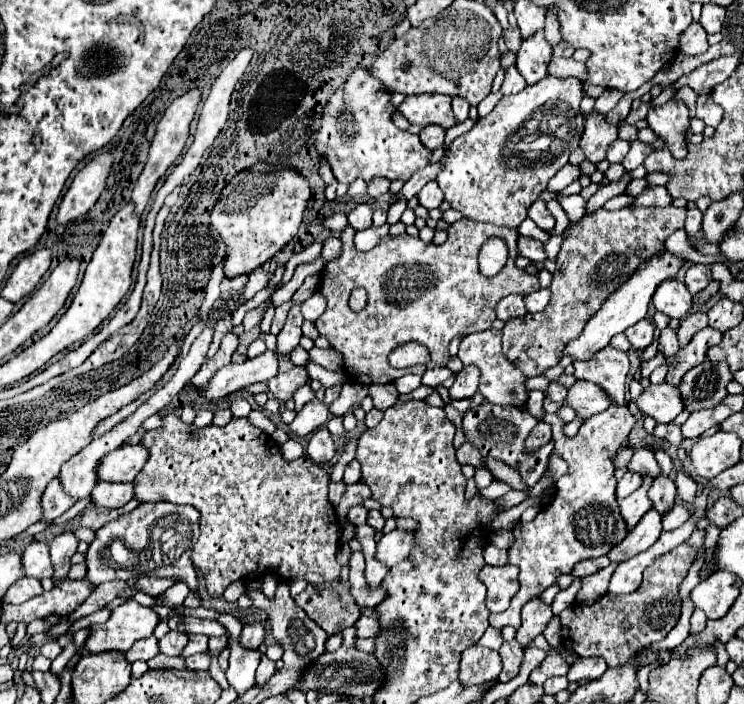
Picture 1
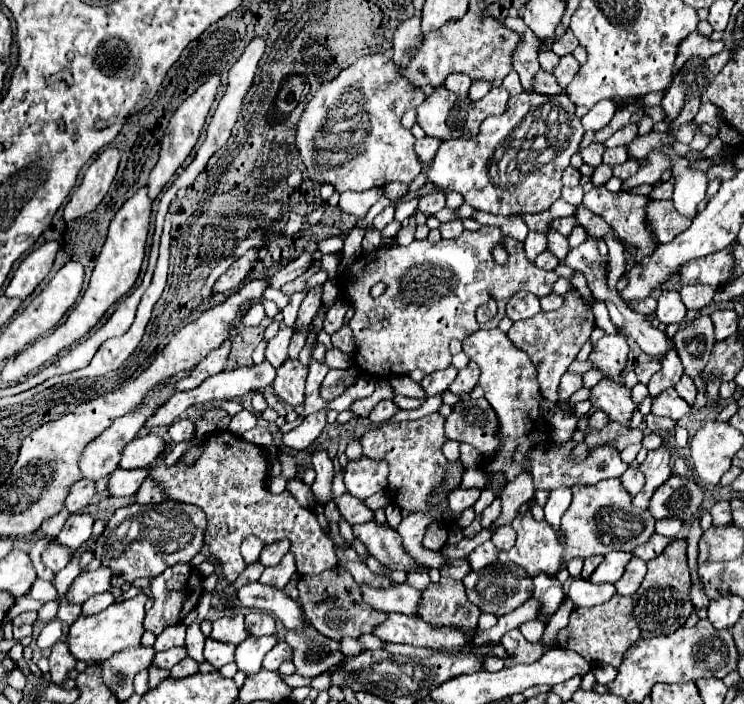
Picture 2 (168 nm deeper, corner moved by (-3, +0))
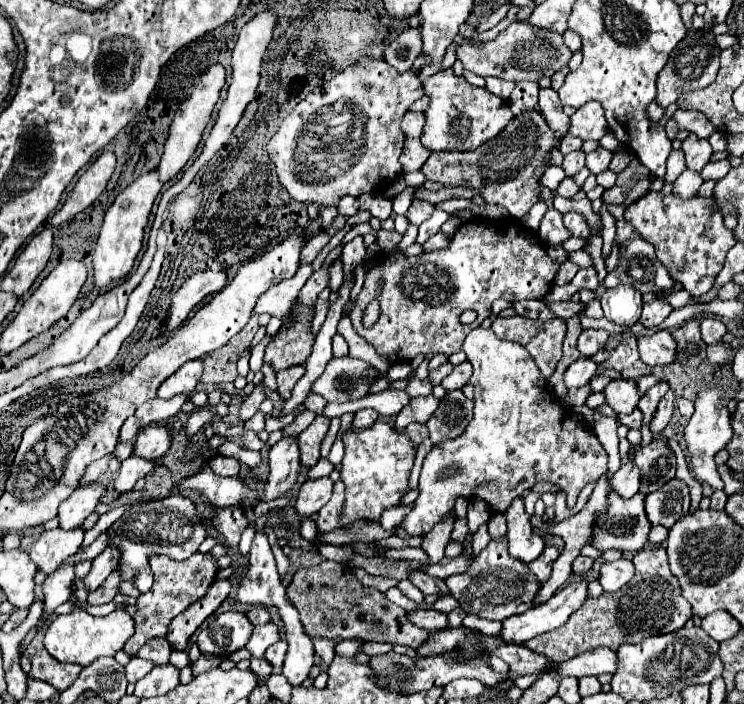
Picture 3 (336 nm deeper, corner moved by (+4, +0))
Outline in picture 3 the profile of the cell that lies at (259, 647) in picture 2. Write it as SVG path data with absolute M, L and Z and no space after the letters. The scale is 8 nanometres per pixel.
M269 622L269 624L265 624L265 626L255 626L255 630L253 630L253 634L251 634L251 638L249 638L249 642L247 642L247 650L253 654L253 656L257 656L257 658L263 658L265 656L265 650L271 646L271 644L275 644L279 640L279 628L273 624L273 622Z

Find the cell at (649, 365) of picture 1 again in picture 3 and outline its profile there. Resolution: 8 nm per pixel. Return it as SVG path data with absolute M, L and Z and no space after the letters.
M637 360L637 362L633 362L633 366L621 370L621 378L625 378L625 380L637 380L637 378L649 374L649 372L651 372L651 368L645 366L641 360Z

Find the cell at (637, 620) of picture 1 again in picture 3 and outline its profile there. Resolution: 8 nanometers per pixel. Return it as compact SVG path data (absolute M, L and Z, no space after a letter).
M665 546L637 552L633 564L635 576L621 590L603 592L599 598L589 596L563 626L531 638L525 642L525 646L533 652L545 654L551 662L565 662L597 646L609 646L611 650L617 650L623 642L637 644L649 636L669 634L683 628L683 624L689 620L689 602L685 602L677 578L673 578L669 572Z

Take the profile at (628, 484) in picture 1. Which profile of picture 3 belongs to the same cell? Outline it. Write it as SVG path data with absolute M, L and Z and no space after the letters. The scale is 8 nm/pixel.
M629 458L627 464L623 464L623 466L619 468L619 472L615 472L611 484L613 484L613 490L615 490L619 496L623 496L623 498L631 498L631 496L635 496L635 494L639 492L641 472L639 472L637 466L631 462L631 458Z

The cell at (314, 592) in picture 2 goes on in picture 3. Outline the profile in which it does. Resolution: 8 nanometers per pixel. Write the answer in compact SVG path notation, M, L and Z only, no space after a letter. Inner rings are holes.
M329 560L297 570L287 586L287 598L299 610L301 624L307 634L315 638L329 638L333 642L349 638L365 638L367 642L389 642L419 648L429 640L429 630L409 622L407 612L389 602L383 592L363 586L345 564L333 564ZM337 566L337 572L333 572ZM341 566L341 568L339 568Z

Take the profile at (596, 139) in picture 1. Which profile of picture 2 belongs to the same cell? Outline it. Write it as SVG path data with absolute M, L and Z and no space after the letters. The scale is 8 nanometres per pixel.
M590 144L586 150L582 150L582 160L588 164L588 166L600 166L602 164L602 154L606 152L606 146L604 144Z

